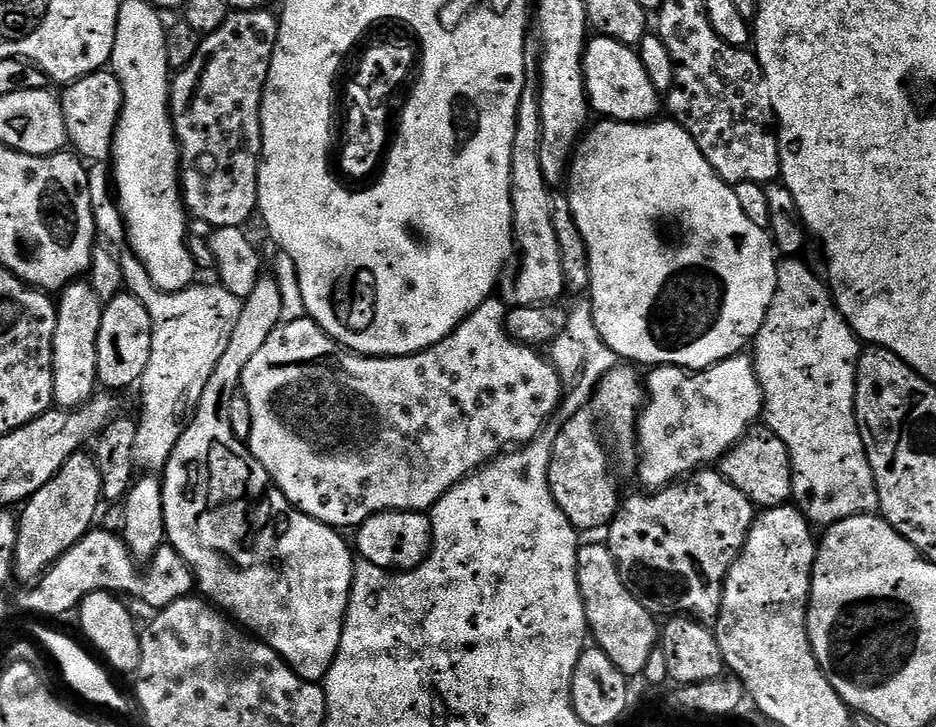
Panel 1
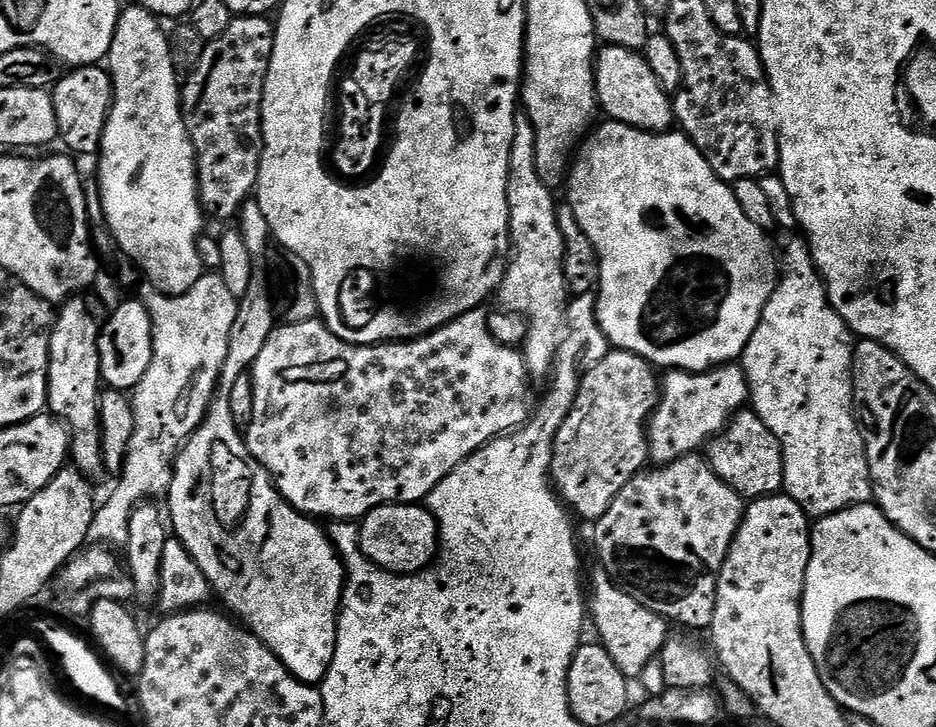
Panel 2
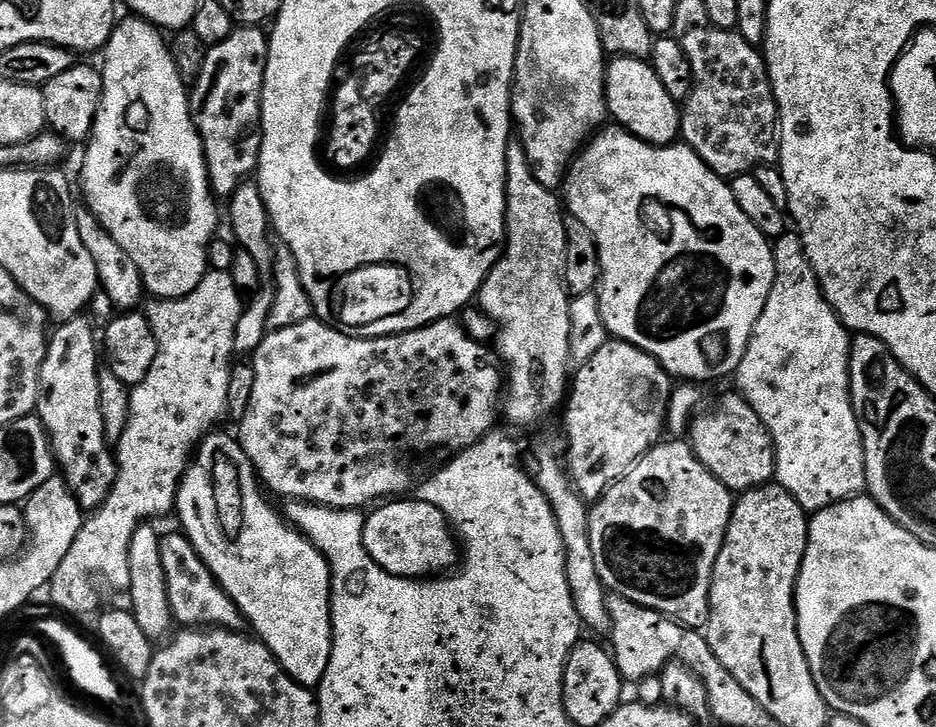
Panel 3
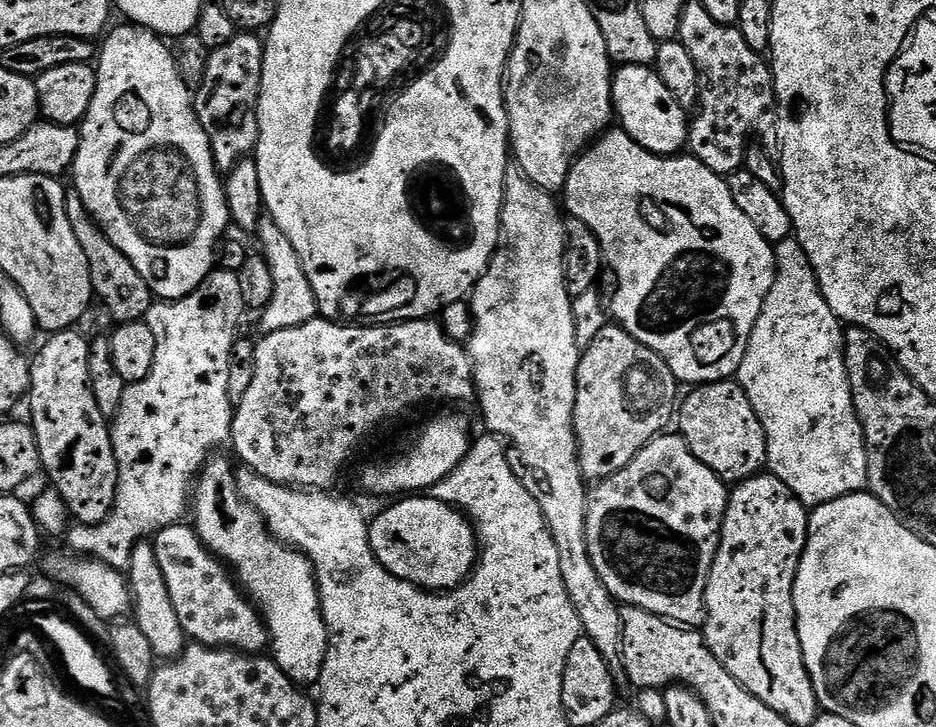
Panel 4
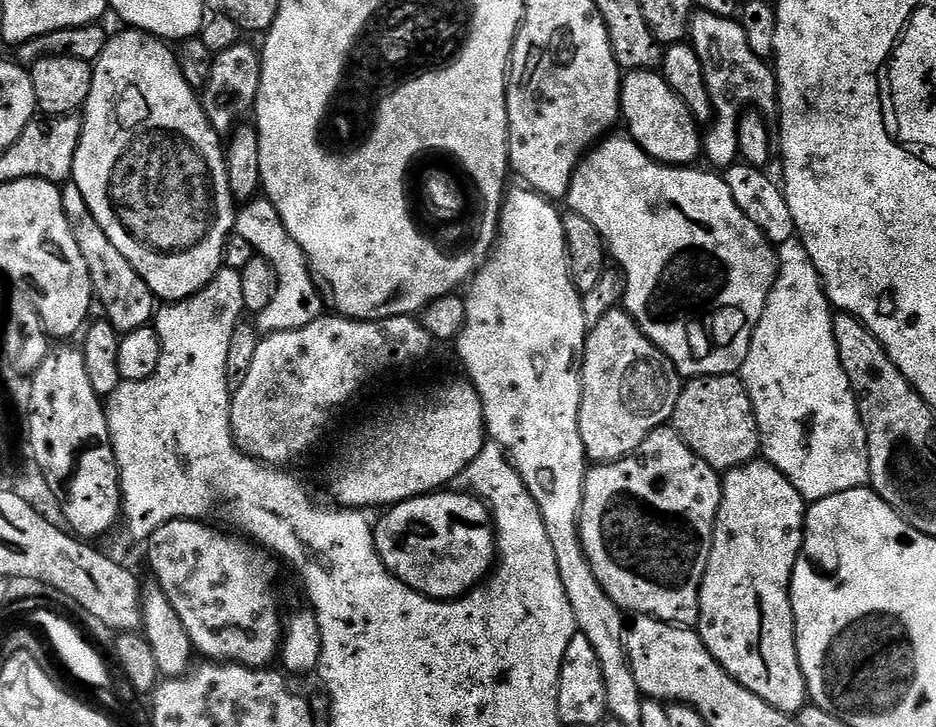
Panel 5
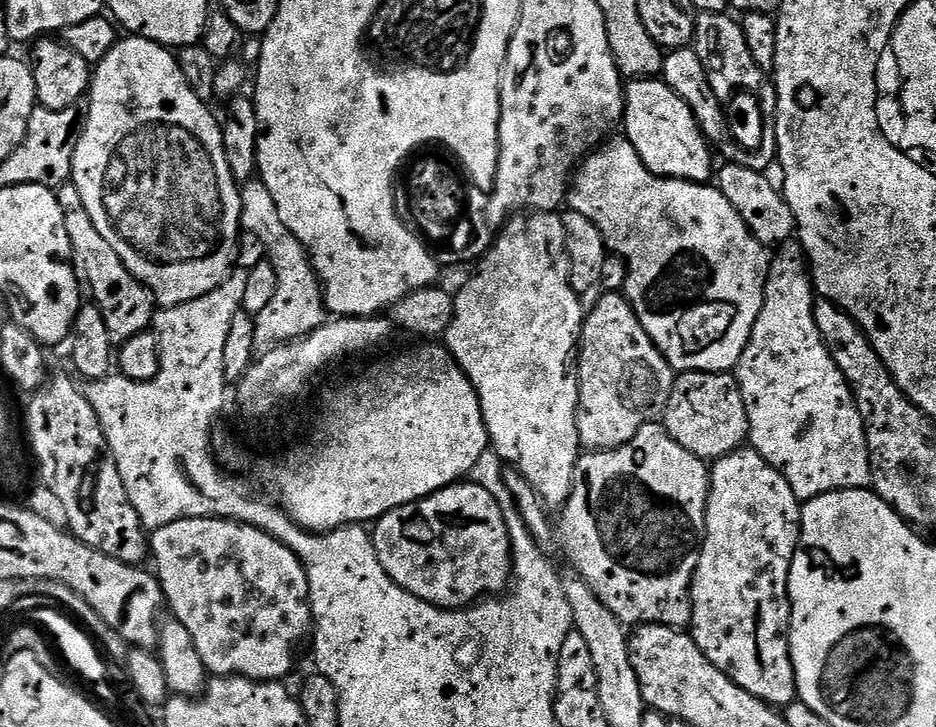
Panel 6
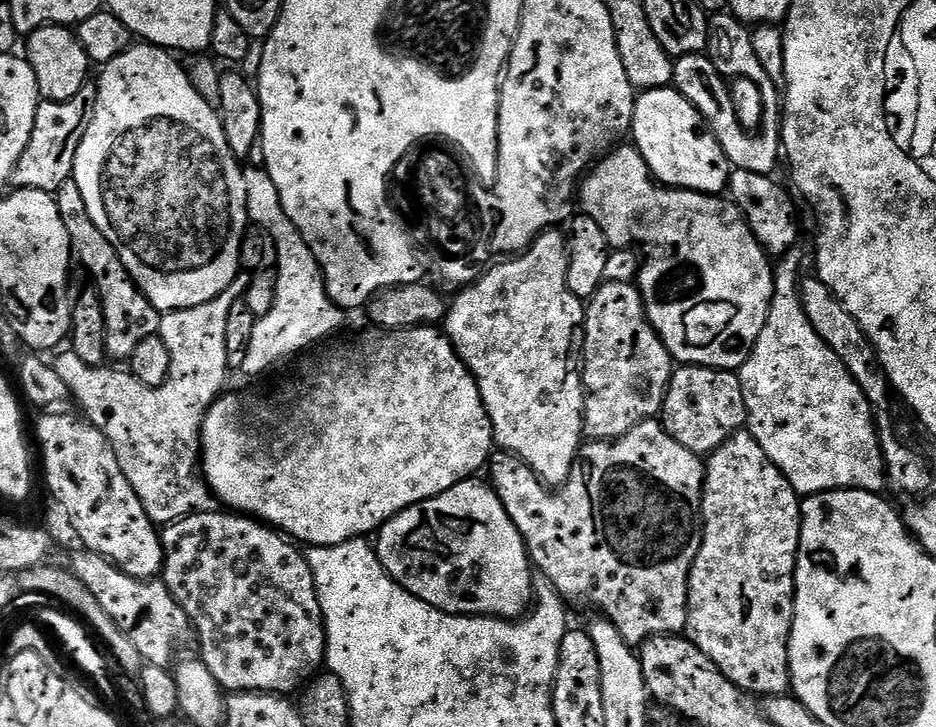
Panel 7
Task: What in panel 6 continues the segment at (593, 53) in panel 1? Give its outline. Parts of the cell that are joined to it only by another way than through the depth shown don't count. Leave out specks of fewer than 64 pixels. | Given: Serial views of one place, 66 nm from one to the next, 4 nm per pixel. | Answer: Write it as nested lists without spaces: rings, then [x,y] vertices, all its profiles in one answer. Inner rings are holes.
[[[636,78],[627,85],[622,132],[655,176],[693,180],[695,184],[707,184],[713,179],[713,149],[698,126],[690,106],[686,106],[686,102],[682,102],[682,98],[678,98],[678,94],[674,94],[663,79]]]

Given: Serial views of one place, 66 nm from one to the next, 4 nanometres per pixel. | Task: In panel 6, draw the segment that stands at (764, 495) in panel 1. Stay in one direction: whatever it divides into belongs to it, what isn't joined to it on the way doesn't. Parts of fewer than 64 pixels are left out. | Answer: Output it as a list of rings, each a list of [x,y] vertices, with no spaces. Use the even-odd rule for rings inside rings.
[[[682,372],[672,381],[672,393],[670,402],[666,406],[662,417],[664,429],[690,454],[694,454],[699,460],[715,462],[723,456],[737,452],[745,447],[748,440],[748,415],[746,414],[746,402],[742,402],[742,390],[740,383],[736,381],[732,372]]]

